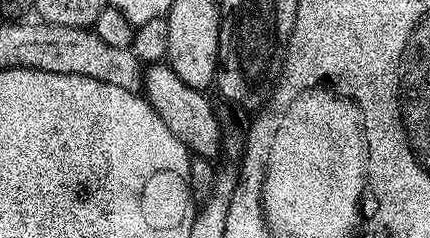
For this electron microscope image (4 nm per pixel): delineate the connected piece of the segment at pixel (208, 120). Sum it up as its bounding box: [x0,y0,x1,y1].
[143,63,221,157]

